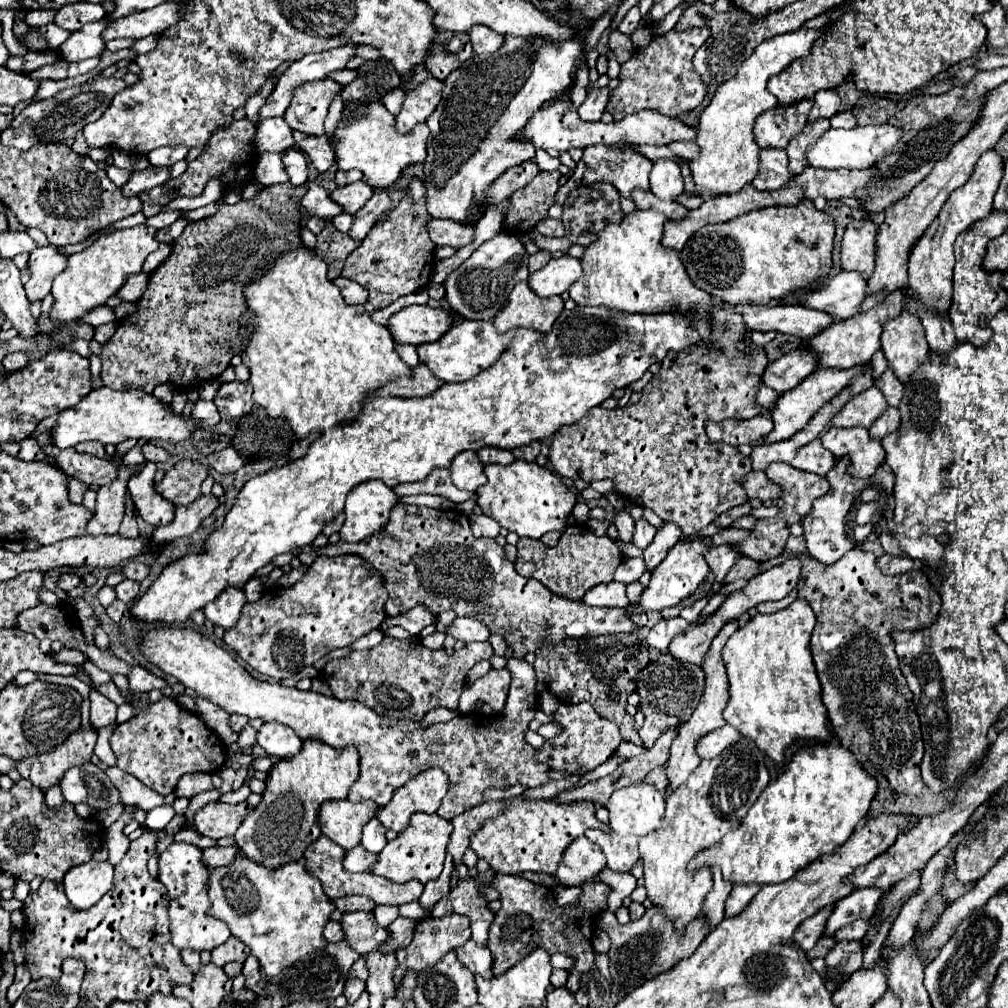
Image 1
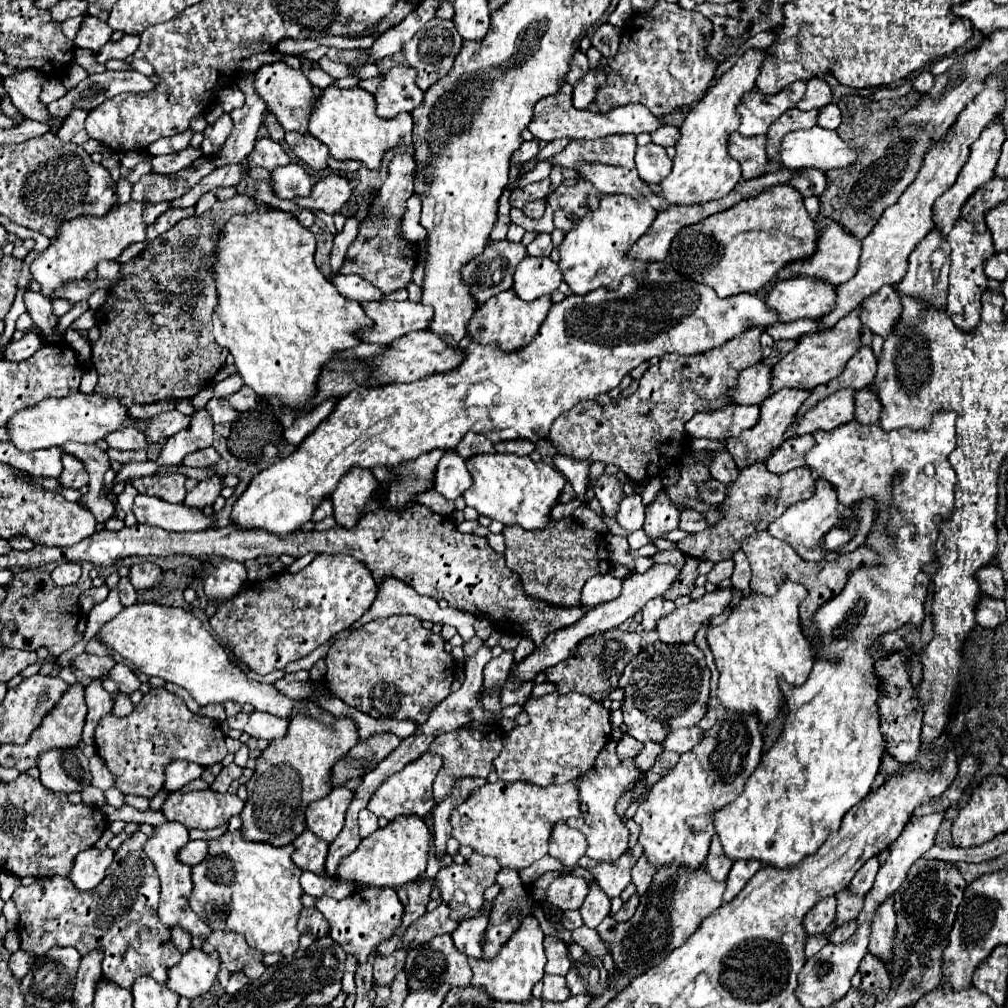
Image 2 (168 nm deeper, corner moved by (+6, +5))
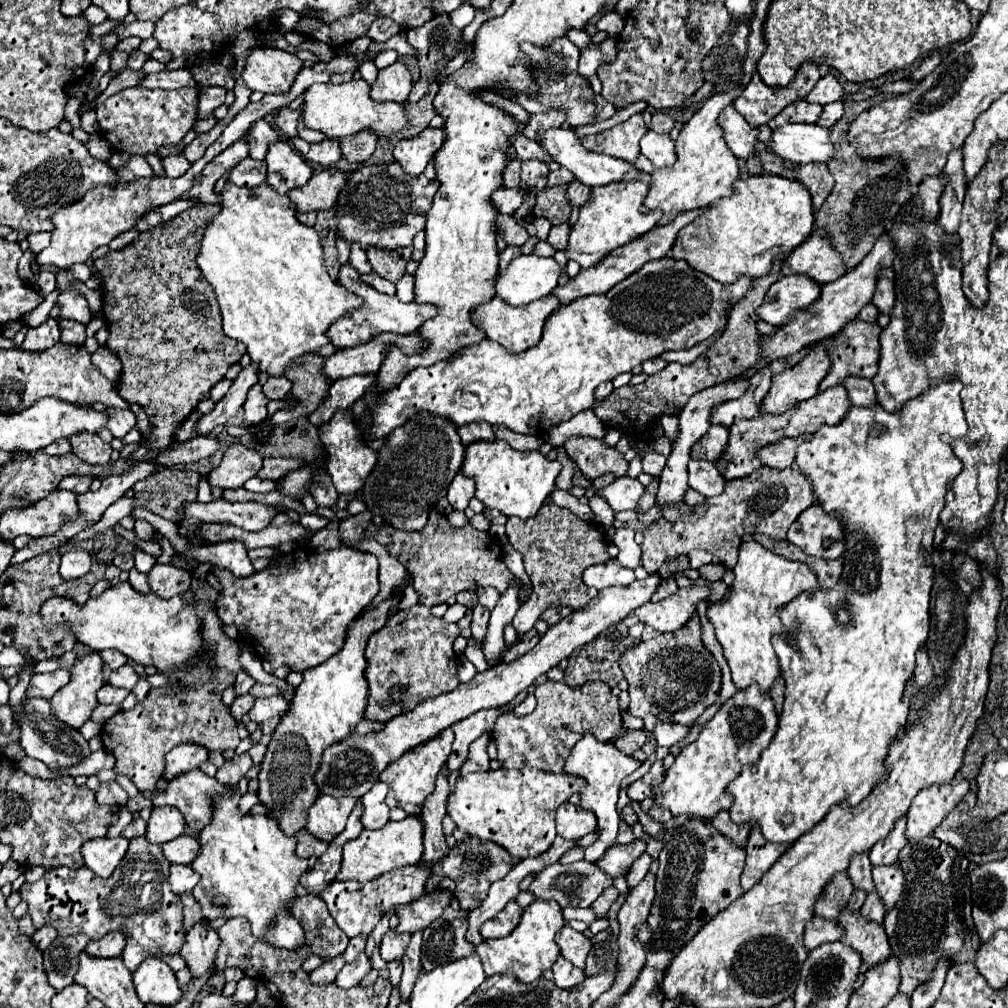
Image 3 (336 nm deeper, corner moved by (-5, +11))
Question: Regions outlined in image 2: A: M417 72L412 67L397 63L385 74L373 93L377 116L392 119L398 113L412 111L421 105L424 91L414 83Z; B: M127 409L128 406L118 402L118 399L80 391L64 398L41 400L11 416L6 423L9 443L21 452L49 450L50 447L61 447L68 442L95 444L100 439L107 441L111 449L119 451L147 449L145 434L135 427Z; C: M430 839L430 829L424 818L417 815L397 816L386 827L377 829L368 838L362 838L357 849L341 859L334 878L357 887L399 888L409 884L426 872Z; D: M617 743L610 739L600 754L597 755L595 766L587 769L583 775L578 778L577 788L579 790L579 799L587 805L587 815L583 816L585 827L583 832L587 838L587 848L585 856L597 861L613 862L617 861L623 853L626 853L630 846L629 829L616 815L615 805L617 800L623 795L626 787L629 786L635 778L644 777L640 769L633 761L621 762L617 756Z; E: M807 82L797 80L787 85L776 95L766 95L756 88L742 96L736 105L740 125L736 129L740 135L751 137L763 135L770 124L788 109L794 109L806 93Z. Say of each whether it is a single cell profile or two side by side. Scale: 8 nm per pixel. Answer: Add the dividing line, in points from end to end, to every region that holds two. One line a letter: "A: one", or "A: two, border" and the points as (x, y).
A: one
B: two, border (130, 418), (127, 418), (120, 426), (108, 432), (102, 438)
C: one
D: two, border (622, 762), (612, 768), (610, 766), (595, 766)
E: one

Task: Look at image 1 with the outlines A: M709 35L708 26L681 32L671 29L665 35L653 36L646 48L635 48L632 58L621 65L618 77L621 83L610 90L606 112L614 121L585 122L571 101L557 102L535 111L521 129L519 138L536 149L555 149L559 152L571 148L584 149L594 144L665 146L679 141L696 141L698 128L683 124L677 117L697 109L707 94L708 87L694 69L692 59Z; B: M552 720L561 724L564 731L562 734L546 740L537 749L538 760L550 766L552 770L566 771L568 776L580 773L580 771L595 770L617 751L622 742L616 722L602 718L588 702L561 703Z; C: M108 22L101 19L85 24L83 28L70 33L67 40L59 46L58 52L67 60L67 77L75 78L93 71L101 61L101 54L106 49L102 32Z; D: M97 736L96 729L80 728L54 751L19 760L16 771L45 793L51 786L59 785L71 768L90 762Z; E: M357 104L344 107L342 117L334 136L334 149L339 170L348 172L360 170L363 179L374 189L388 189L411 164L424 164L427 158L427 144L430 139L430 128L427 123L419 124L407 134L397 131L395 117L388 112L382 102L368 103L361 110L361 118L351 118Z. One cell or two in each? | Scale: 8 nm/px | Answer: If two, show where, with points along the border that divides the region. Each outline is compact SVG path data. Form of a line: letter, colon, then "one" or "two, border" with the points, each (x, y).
A: two, border (676, 117), (651, 109), (643, 109), (631, 112), (618, 121), (614, 121)
B: one
C: two, border (100, 55), (85, 59), (70, 62)
D: one
E: one

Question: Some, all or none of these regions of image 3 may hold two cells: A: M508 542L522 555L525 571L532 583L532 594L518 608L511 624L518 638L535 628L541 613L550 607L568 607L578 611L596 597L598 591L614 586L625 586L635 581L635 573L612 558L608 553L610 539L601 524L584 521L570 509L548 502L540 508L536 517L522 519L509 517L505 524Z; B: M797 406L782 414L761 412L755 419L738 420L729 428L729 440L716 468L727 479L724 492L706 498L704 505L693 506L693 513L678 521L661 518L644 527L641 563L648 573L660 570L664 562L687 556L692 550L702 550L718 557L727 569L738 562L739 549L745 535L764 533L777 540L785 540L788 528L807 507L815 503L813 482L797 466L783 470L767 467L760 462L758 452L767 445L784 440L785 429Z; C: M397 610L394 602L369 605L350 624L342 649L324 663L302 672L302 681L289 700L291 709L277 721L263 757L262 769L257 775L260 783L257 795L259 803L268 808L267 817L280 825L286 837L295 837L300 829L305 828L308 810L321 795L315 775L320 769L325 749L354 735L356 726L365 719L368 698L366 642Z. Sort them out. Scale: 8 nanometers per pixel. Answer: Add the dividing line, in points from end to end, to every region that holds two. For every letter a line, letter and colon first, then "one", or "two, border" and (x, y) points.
A: two, border (612, 558), (604, 562), (591, 564), (582, 573), (583, 581), (597, 591)
B: two, border (762, 466), (747, 476), (727, 480)
C: one

